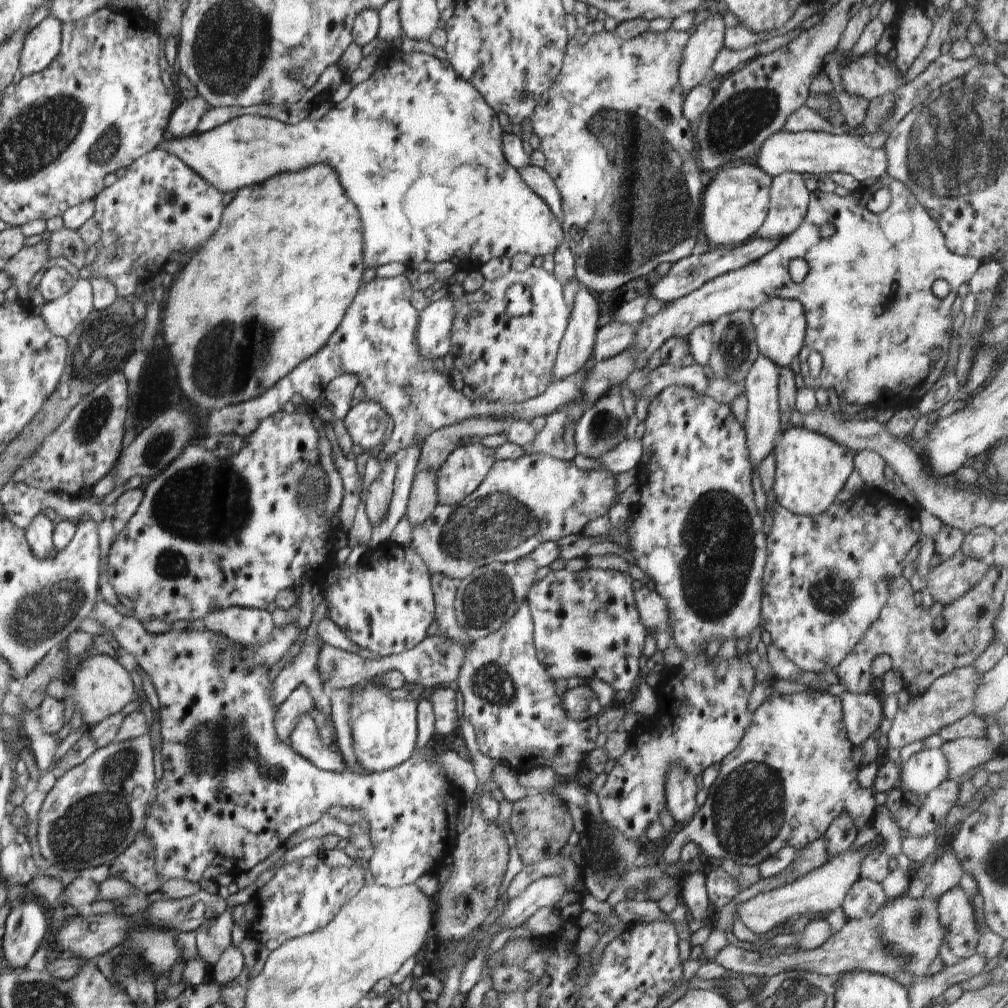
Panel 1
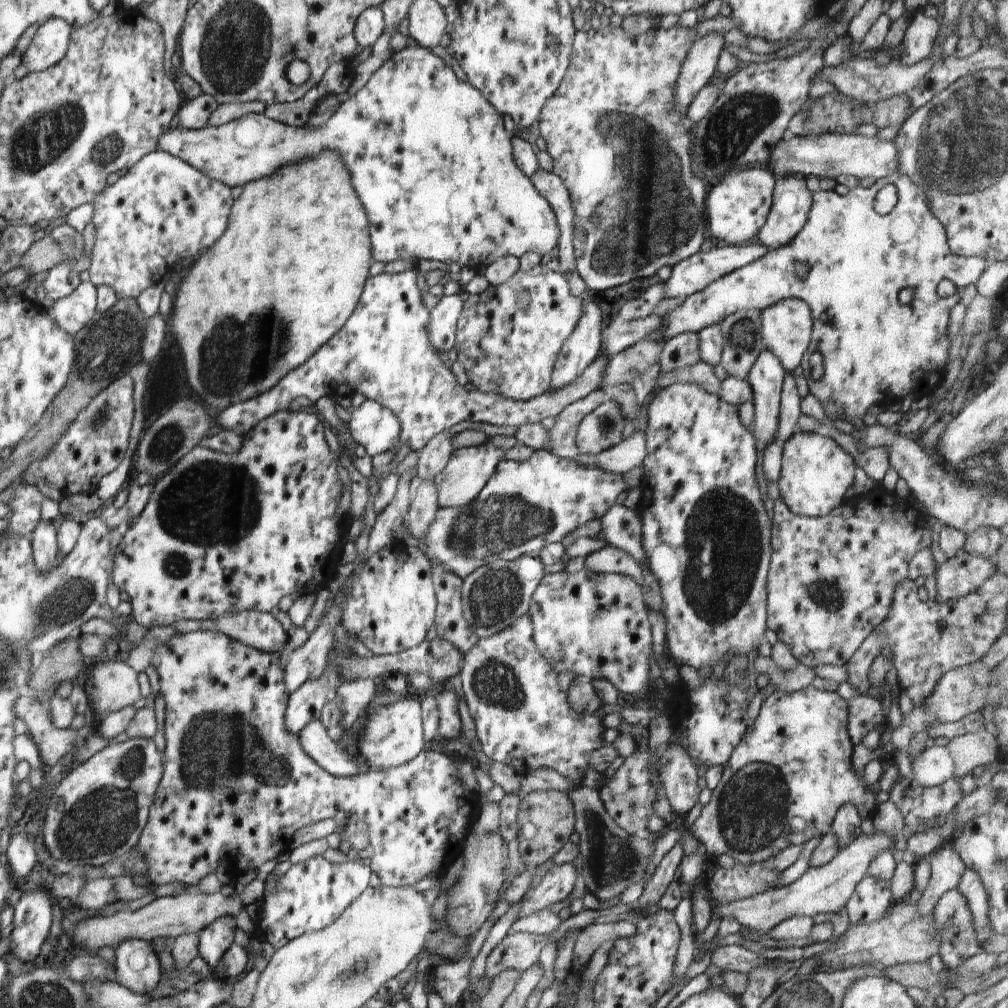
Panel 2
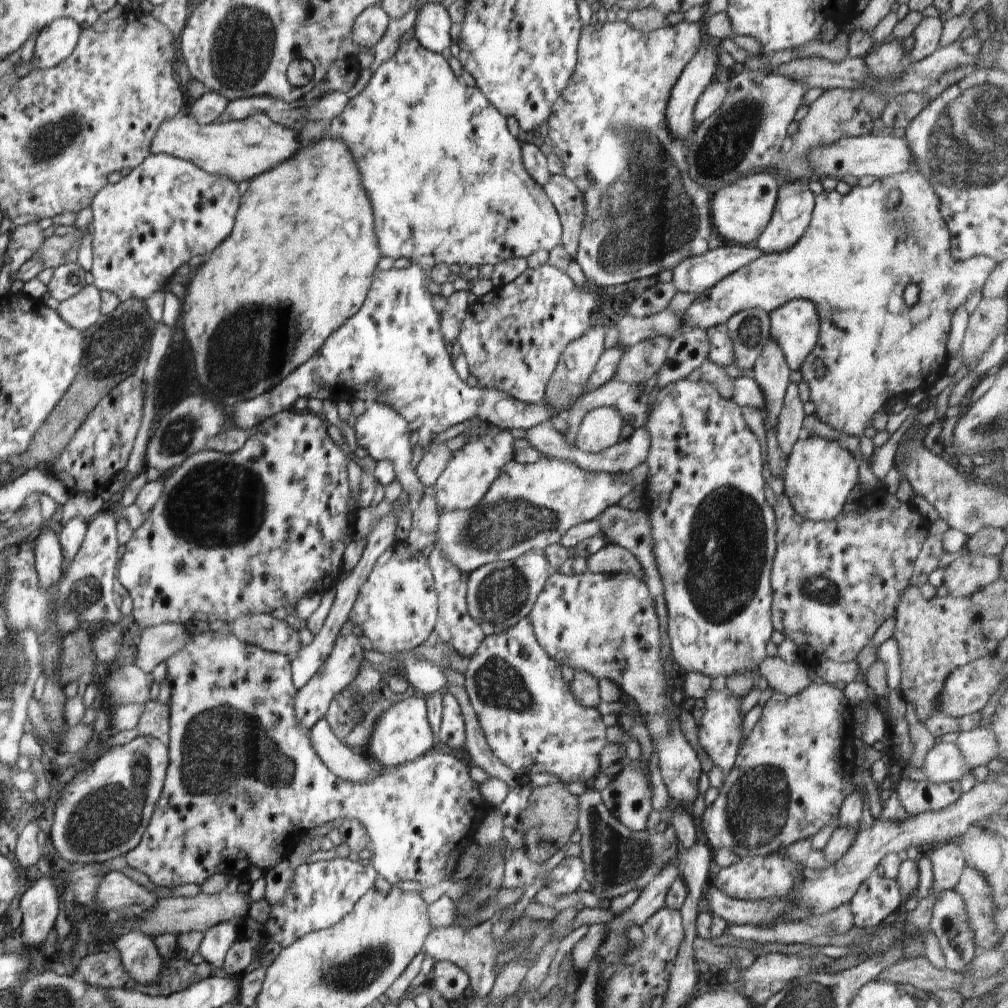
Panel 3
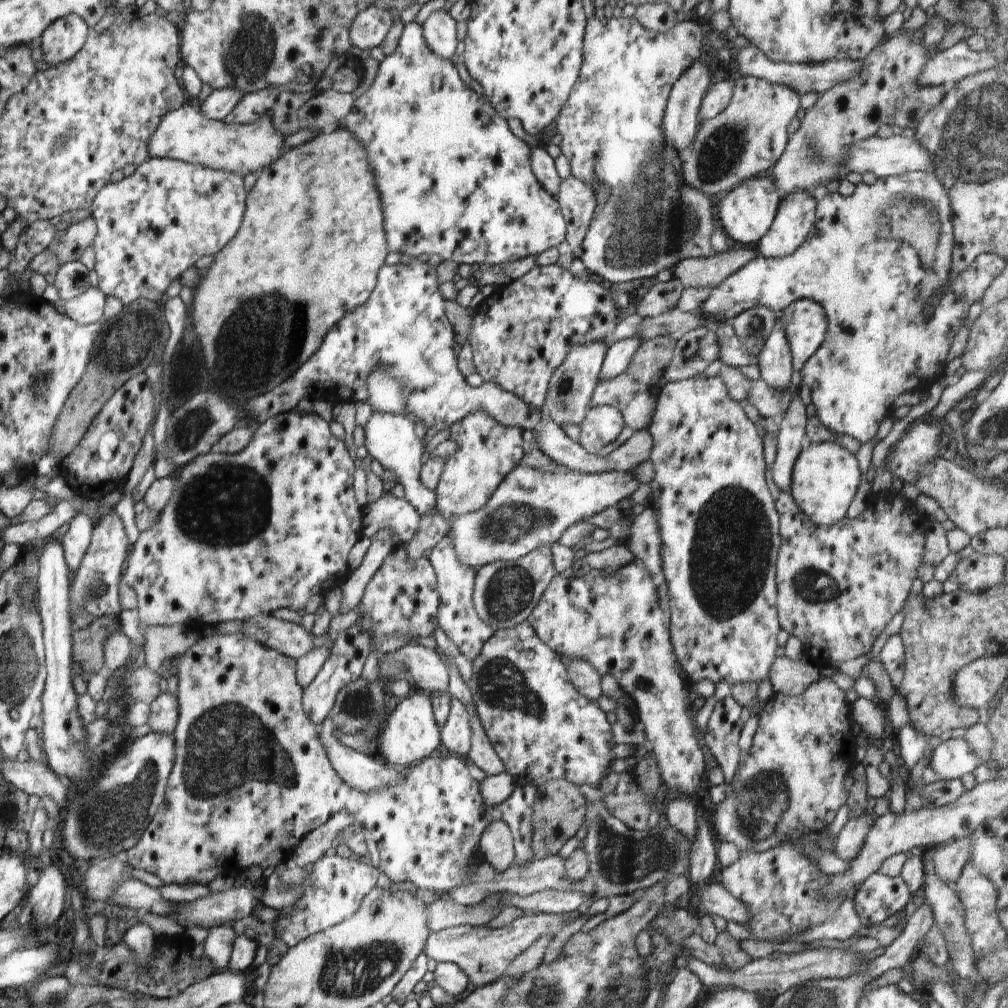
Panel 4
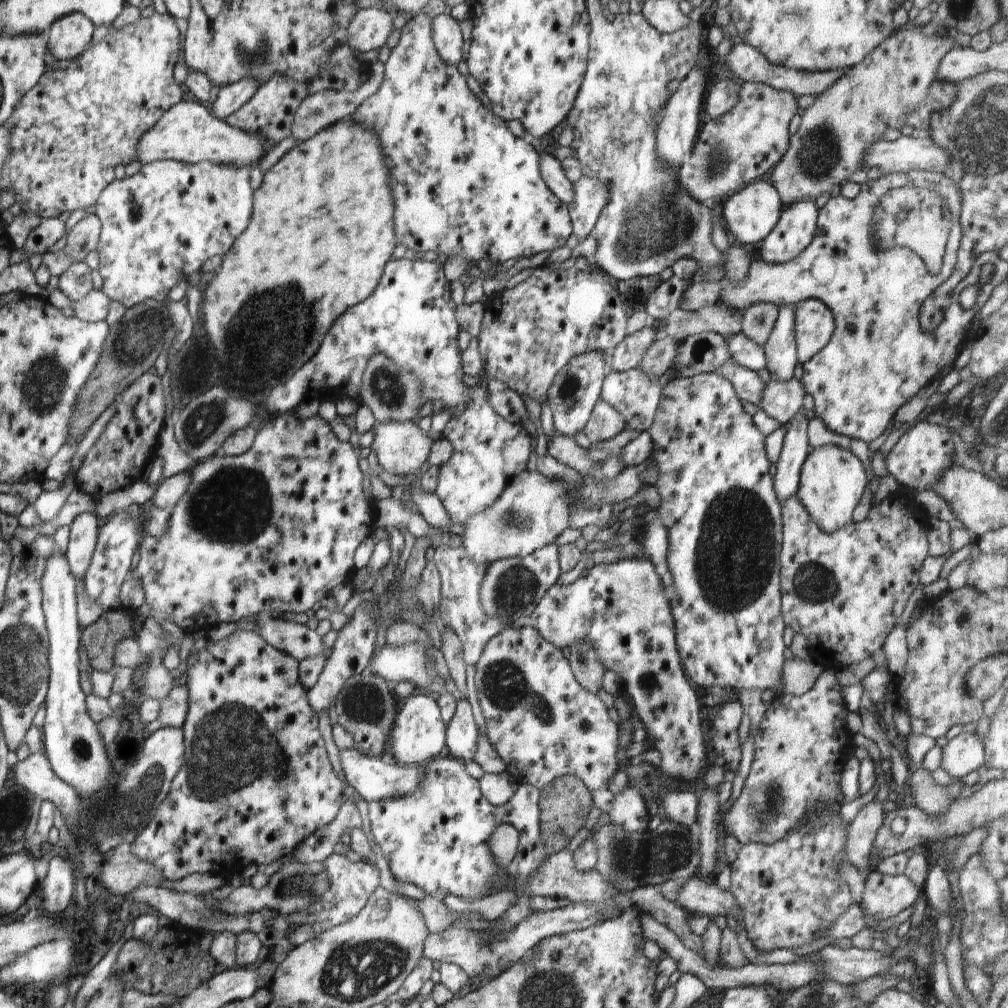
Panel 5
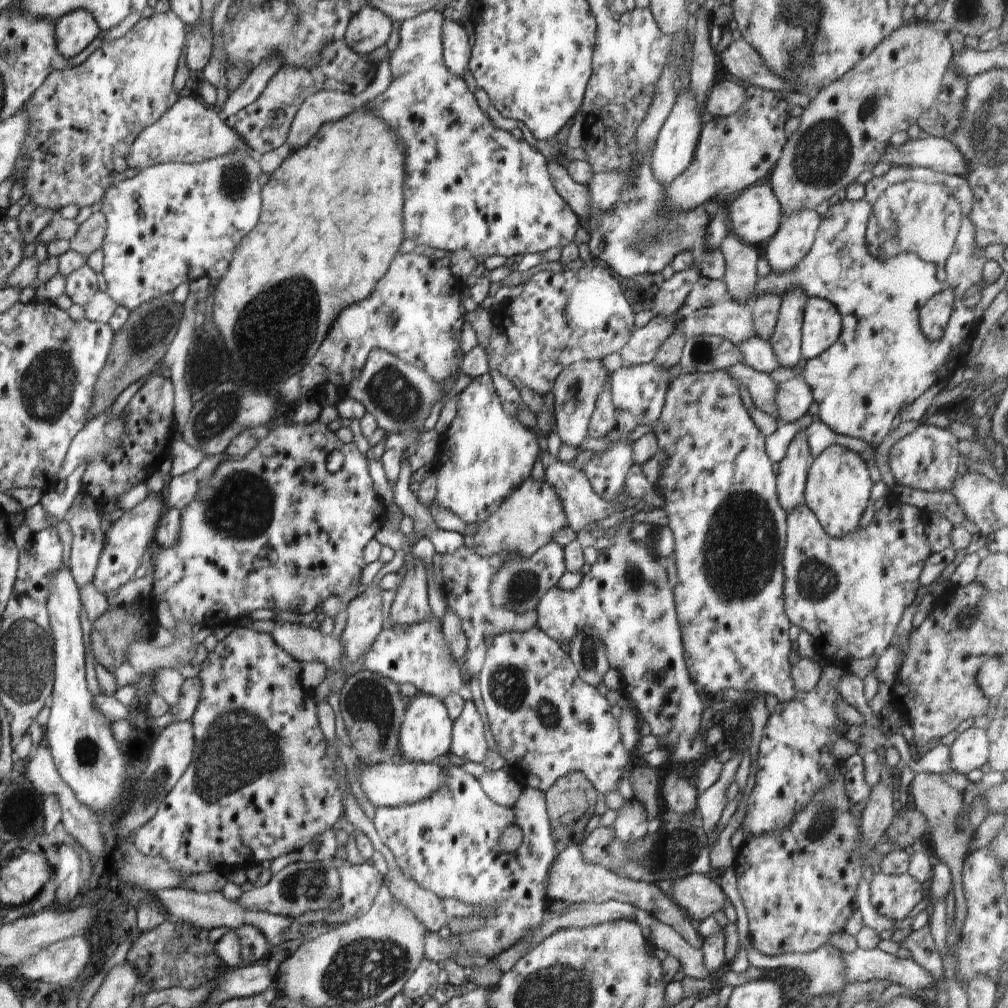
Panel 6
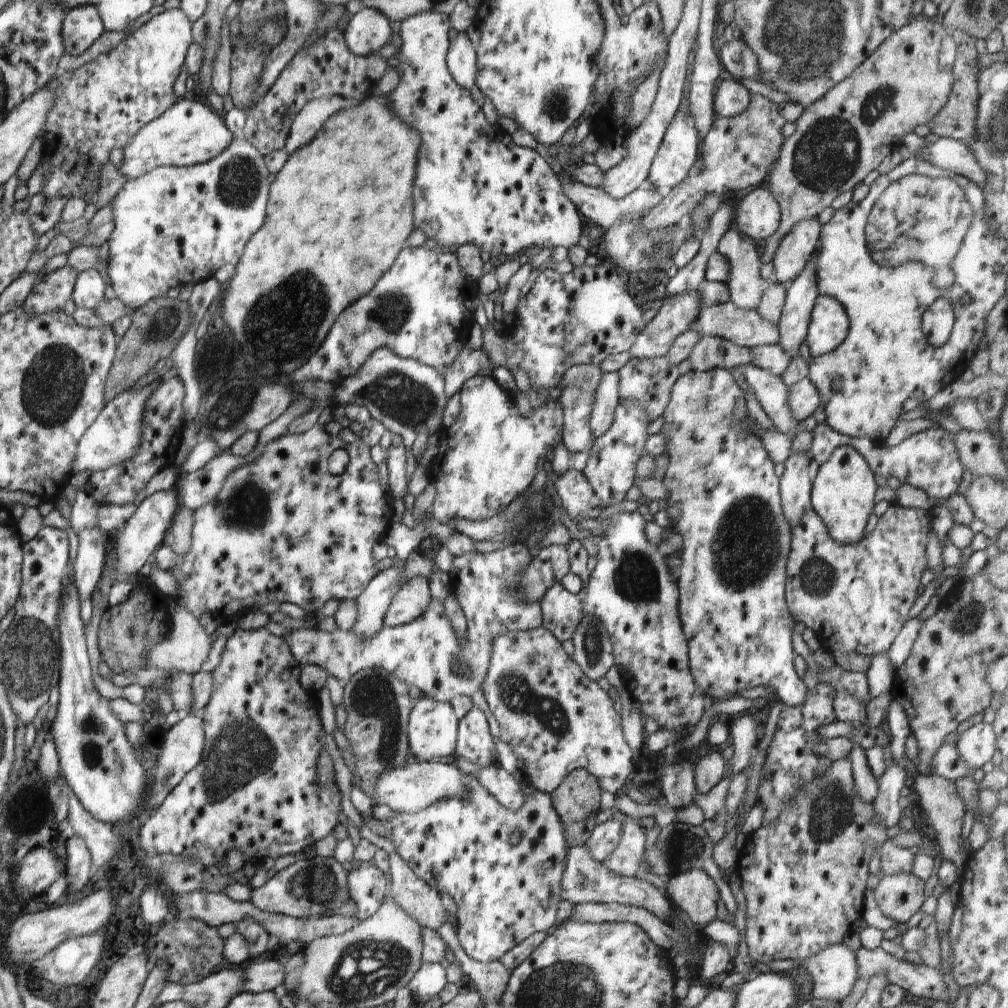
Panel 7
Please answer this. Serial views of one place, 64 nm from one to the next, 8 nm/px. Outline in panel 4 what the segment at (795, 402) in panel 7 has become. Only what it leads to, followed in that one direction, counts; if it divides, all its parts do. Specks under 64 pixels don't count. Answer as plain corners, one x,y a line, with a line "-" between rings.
760,379
751,380
750,388
741,404
752,403
764,418
782,418
786,407
789,405
793,392
798,393
799,388
790,388
788,391
778,393
771,386

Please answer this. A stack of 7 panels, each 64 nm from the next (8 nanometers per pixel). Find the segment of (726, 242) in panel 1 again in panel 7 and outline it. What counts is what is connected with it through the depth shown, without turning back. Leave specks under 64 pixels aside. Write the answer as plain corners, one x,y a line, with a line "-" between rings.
768,187
754,188
735,208
734,227
755,242
774,234
781,221
781,210

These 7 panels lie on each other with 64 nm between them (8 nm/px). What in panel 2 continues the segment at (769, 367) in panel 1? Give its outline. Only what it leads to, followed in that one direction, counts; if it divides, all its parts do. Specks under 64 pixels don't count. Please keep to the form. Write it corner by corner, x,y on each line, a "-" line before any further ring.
768,348
762,350
748,374
754,404
754,420
748,429
756,438
758,451
764,451
776,437
786,374
782,362

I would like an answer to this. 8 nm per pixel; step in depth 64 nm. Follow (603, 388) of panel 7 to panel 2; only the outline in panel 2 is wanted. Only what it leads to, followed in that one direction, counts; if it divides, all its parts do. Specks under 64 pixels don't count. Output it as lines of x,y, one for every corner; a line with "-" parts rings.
602,402
580,422
575,442
582,454
596,455
622,441
625,418
616,402

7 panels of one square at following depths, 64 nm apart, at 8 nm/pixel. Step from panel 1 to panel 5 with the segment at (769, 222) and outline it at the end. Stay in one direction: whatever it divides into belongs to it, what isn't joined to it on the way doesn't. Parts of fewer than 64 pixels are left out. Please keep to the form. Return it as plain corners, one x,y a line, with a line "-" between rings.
810,199
783,207
776,226
762,240
762,260
783,263
796,258
813,241
818,215
819,209

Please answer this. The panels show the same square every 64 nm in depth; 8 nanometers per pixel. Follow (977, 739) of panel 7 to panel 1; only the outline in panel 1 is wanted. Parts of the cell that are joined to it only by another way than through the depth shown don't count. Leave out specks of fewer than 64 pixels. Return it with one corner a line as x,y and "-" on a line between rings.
941,748
924,749
910,756
900,769
900,782
910,794
929,795
948,779
948,760

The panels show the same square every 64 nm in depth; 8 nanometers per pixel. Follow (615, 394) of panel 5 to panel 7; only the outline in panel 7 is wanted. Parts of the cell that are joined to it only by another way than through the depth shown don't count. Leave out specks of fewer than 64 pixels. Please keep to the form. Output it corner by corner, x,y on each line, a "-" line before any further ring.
664,357
650,359
630,359
618,371
619,383
619,402
630,401
637,403
642,409
648,412
650,421
662,416
665,406
668,404
671,388
680,376
678,366
669,363

